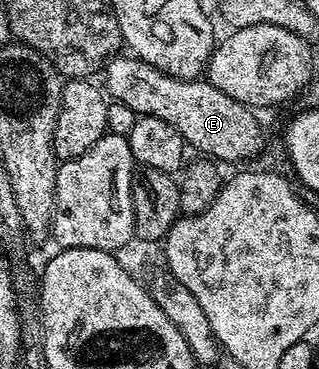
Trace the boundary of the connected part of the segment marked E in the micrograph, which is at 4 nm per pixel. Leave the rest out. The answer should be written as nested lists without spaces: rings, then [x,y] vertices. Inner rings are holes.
[[[130,53],[111,58],[104,68],[104,91],[115,103],[128,105],[138,116],[160,117],[176,128],[191,148],[215,161],[238,163],[250,159],[262,147],[262,127],[246,104],[220,93],[208,81],[173,79]],[[223,159],[223,161],[221,160]]]

